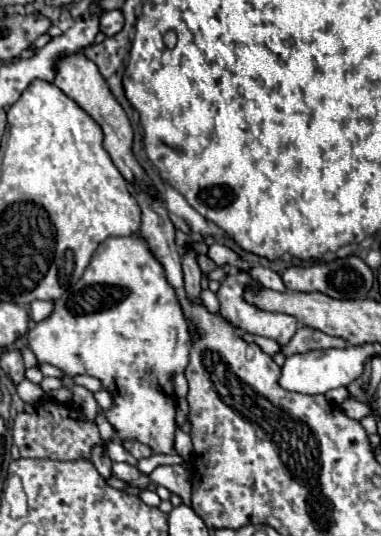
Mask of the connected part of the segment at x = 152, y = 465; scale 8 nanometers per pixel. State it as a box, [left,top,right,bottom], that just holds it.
[137,452,184,475]

